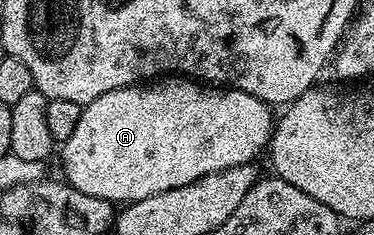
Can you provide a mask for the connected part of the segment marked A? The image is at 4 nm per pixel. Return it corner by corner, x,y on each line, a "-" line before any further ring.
181,75
108,91
108,95
100,95
100,99
85,105
80,123
76,123
72,135
61,142
62,169
66,172
64,180
67,185
76,187
76,191
84,191
84,195
96,195
96,199
115,203
148,199
148,195
160,195
160,191
184,187
204,175
251,164
254,156
269,146
276,124
275,114
270,113
273,113
271,106
244,91
214,88

